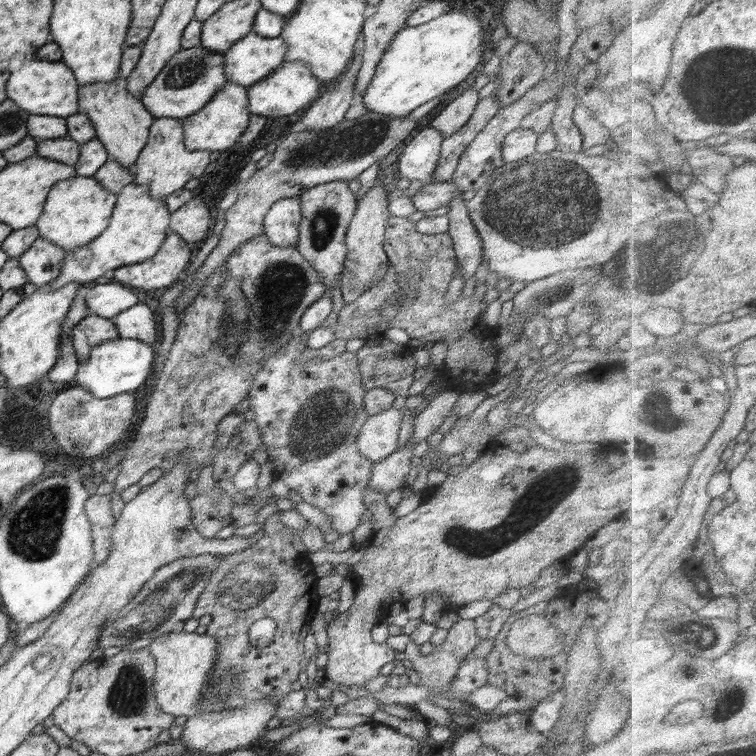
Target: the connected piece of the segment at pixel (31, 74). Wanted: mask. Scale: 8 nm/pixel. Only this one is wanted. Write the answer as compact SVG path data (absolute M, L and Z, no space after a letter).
M35 59L27 62L20 70L9 73L5 89L7 98L31 115L68 118L78 113L79 84L74 73L61 61Z

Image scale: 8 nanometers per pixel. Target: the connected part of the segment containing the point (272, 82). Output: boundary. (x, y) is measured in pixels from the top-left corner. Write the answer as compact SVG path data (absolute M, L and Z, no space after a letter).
M282 62L276 70L272 71L265 79L246 87L248 95L248 110L250 114L260 116L290 116L296 112L304 112L318 98L320 82L309 69L309 66L300 62Z

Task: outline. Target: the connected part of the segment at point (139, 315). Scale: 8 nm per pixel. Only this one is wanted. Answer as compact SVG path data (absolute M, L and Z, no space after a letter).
M139 302L111 318L122 338L130 338L152 345L156 342L154 312L146 303Z

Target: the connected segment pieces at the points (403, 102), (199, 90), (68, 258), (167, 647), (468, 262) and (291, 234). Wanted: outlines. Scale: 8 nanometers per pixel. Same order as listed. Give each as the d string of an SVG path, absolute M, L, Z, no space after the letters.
M448 10L424 24L400 29L358 101L364 102L367 112L392 118L407 116L418 106L444 95L481 69L490 51L489 43L484 42L489 28L483 26L474 14Z
M192 19L184 29L180 47L182 49L171 58L164 68L156 75L156 78L144 89L141 94L142 104L146 110L156 118L184 118L194 114L197 110L204 108L206 103L219 91L224 83L228 82L224 74L224 54L214 53L204 49L200 43L201 26L203 21Z
M134 182L124 186L117 195L113 213L106 230L83 247L66 251L59 273L51 280L52 290L58 290L72 282L90 282L104 276L108 270L116 270L152 258L160 248L164 237L171 232L168 228L170 211L163 199L150 197L150 189Z
M174 631L160 635L147 646L156 663L152 690L160 710L177 716L196 716L204 712L199 708L201 694L208 684L215 661L217 642L206 633Z
M462 194L455 197L450 202L450 211L447 213L449 218L447 233L452 237L455 256L459 262L461 274L466 281L475 274L476 268L482 262L481 238L474 225L471 224Z
M298 197L278 199L265 214L264 233L274 246L296 247L301 218L301 202Z

